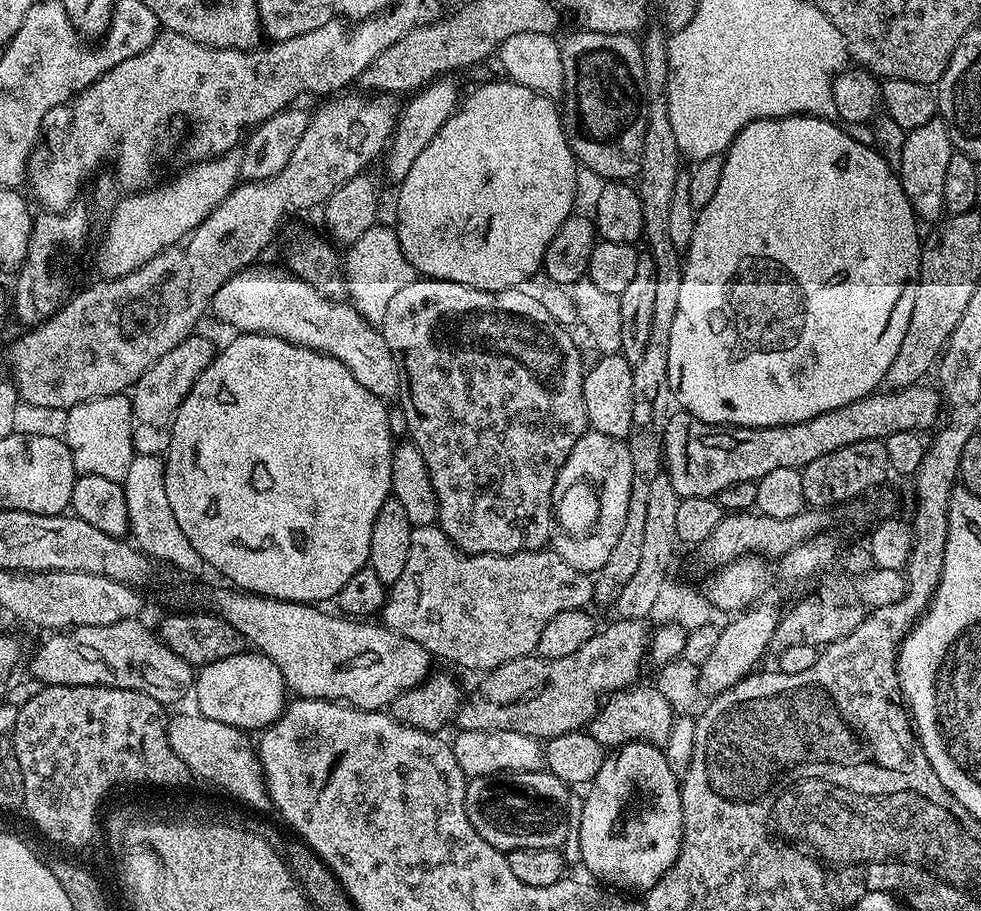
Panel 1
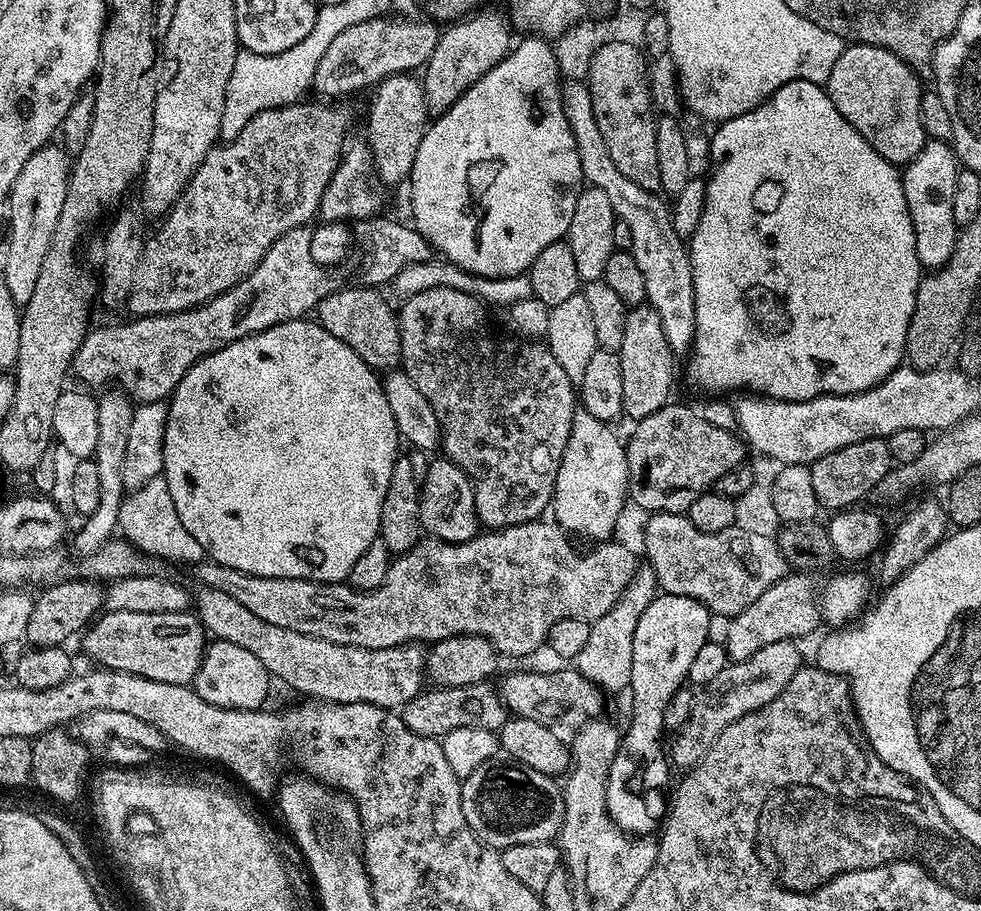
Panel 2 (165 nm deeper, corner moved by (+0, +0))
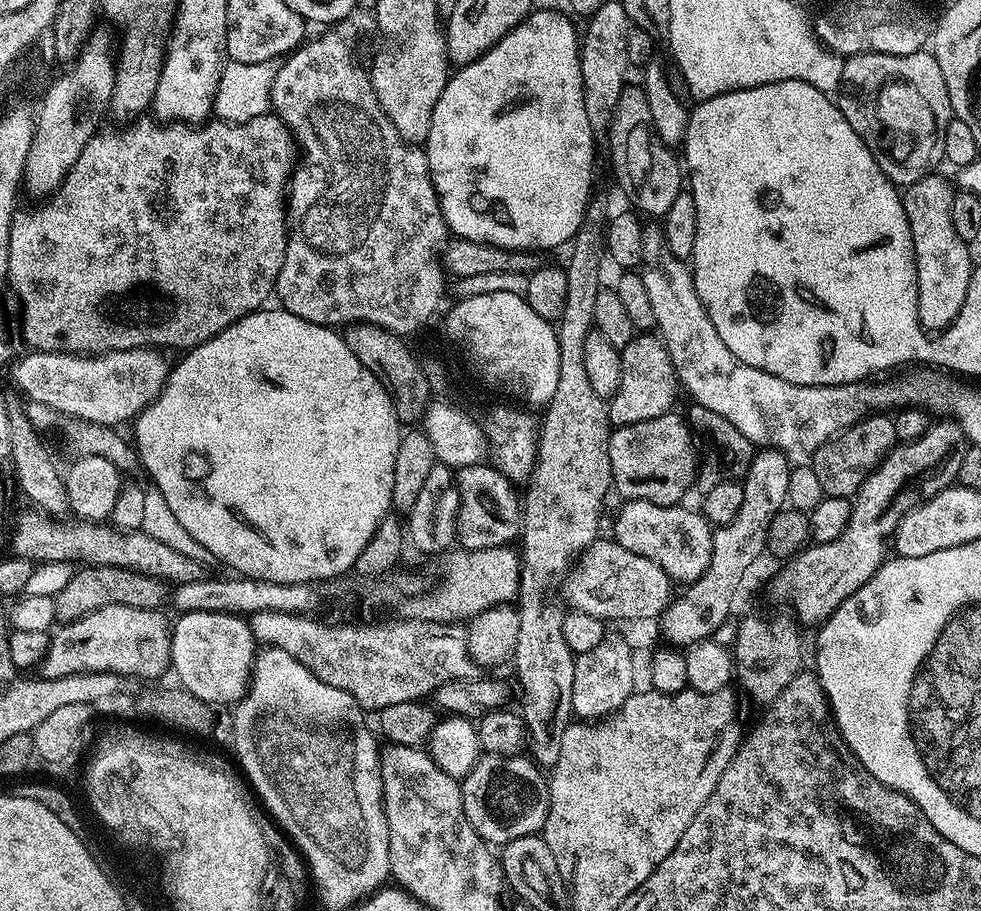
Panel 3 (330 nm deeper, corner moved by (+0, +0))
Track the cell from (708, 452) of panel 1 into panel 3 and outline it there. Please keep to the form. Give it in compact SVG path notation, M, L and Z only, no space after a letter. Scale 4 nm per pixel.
M673 410L658 418L646 418L646 422L621 424L611 429L608 437L608 453L610 454L610 470L612 486L624 495L625 501L645 500L658 506L676 506L696 483L698 452L694 447L694 437L686 423L685 417Z

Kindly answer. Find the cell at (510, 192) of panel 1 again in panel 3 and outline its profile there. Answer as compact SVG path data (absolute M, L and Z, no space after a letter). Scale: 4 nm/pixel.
M533 10L521 24L514 26L486 54L482 54L474 62L457 67L451 73L442 90L442 98L438 98L438 106L434 106L434 118L430 118L430 134L426 141L428 169L440 199L440 212L448 223L448 231L453 237L482 242L490 246L502 246L514 250L547 253L547 248L560 248L567 245L575 236L588 215L588 206L592 196L592 155L596 148L586 118L586 105L583 98L582 66L580 51L582 36L572 25L573 17L563 11Z

